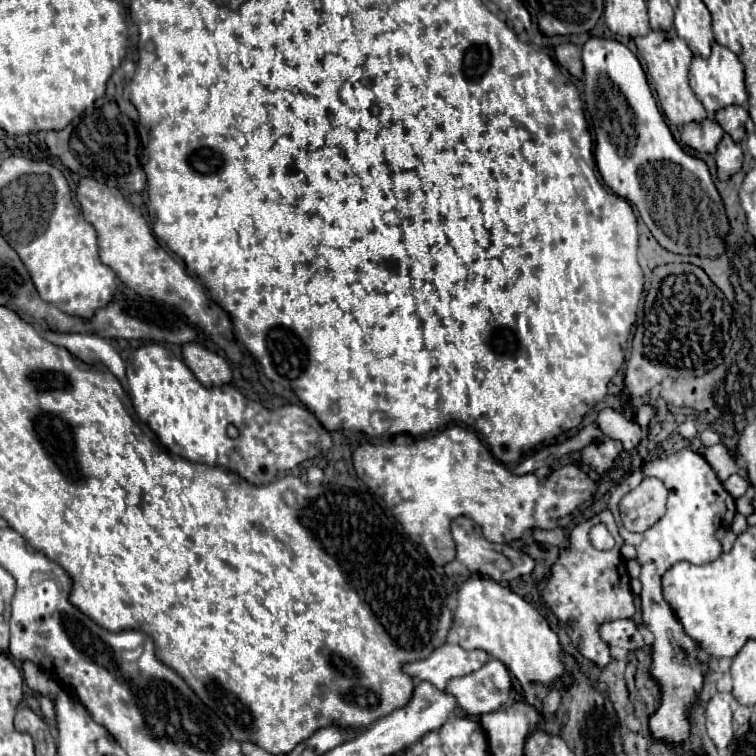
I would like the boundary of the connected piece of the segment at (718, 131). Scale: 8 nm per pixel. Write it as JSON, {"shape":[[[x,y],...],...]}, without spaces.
{"shape":[[[707,117],[703,123],[689,123],[687,127],[681,127],[681,141],[697,153],[715,153],[723,135],[723,129],[713,117]]]}

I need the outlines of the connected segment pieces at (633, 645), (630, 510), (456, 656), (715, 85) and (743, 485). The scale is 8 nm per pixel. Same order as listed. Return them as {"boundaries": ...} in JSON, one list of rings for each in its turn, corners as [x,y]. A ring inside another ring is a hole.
{"boundaries":[[[[617,619],[603,623],[599,625],[599,635],[609,647],[623,647],[631,651],[643,647],[643,637],[631,619]]],[[[645,477],[637,489],[621,499],[621,519],[625,519],[629,531],[645,531],[665,515],[665,503],[667,489],[663,483],[655,477]]],[[[443,643],[427,659],[405,663],[403,673],[407,673],[409,677],[415,677],[415,679],[421,679],[421,681],[429,681],[437,689],[445,689],[445,685],[451,677],[469,675],[469,673],[477,671],[479,667],[483,667],[483,663],[487,663],[487,659],[489,659],[489,655],[481,649],[465,651],[459,645]]],[[[713,43],[713,51],[711,51],[709,59],[699,59],[699,57],[693,59],[691,71],[689,71],[689,85],[691,85],[693,93],[697,95],[697,99],[703,103],[703,107],[707,109],[707,113],[715,115],[723,107],[747,103],[747,91],[745,91],[743,77],[745,77],[745,69],[743,69],[743,63],[739,61],[739,57],[735,53],[731,53],[727,47]]],[[[731,475],[731,477],[723,483],[723,487],[731,493],[733,499],[739,499],[739,497],[747,491],[747,481],[745,481],[743,477],[739,477],[739,475]]]]}

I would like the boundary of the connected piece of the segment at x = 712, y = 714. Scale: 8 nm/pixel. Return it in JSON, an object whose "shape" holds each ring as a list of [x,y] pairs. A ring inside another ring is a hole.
{"shape":[[[715,693],[705,707],[705,727],[717,749],[725,749],[735,733],[731,701],[731,693]]]}

